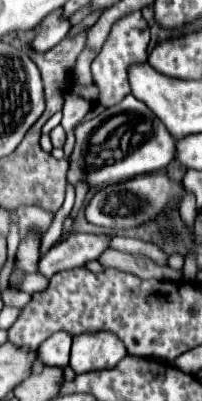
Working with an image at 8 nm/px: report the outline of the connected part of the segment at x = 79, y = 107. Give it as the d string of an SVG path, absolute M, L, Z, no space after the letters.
M71 92L65 93L64 105L62 109L61 126L66 130L67 139L63 147L65 158L69 157L75 145L75 135L73 129L88 113L91 102L87 101Z

